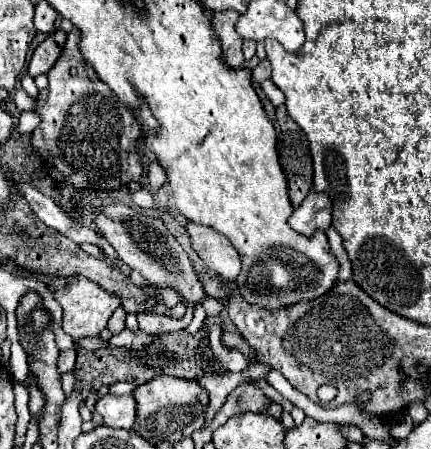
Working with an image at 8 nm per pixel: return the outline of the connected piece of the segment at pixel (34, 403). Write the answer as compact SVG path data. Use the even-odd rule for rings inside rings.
M32 382L32 386L30 386L30 412L34 414L34 416L38 416L38 412L42 410L42 406L44 406L44 398L42 398L42 392L38 392L38 388L36 388L36 384Z

